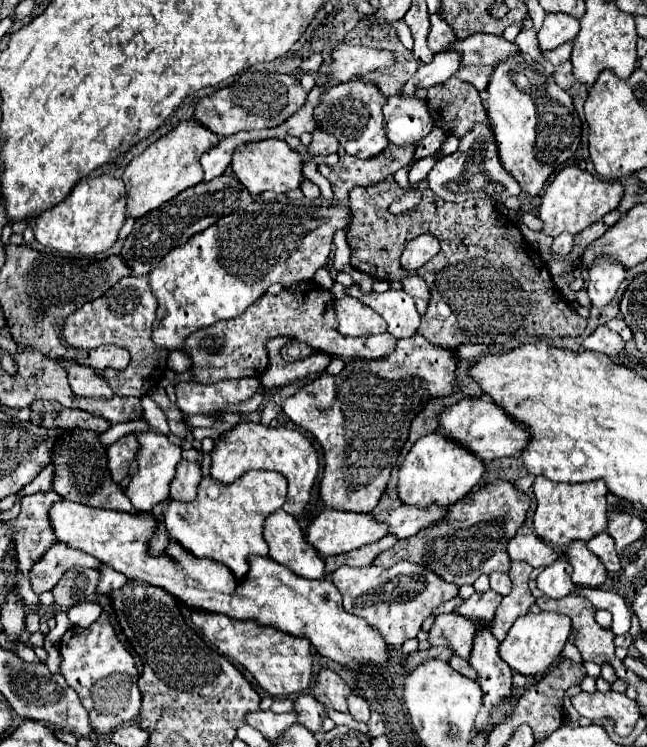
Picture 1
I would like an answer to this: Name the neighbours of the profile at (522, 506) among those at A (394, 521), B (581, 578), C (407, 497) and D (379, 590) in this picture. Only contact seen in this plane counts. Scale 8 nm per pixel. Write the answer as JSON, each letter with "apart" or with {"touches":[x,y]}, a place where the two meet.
{"A":{"touches":[426,527]},"B":"apart","C":{"touches":[464,498]},"D":{"touches":[419,564]}}

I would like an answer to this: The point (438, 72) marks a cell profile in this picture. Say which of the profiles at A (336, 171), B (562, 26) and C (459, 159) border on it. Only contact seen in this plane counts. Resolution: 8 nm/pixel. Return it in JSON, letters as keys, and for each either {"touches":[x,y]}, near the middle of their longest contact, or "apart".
{"A":"apart","B":"apart","C":"apart"}

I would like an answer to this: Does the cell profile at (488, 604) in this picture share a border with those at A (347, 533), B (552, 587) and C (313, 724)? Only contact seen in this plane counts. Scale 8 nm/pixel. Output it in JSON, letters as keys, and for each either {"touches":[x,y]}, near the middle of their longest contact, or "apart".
{"A":"apart","B":"apart","C":"apart"}

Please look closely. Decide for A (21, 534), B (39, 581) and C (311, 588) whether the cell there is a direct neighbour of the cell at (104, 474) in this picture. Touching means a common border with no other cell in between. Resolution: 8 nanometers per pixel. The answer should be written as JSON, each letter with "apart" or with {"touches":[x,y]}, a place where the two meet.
{"A":{"touches":[57,493]},"B":"apart","C":{"touches":[99,507]}}

